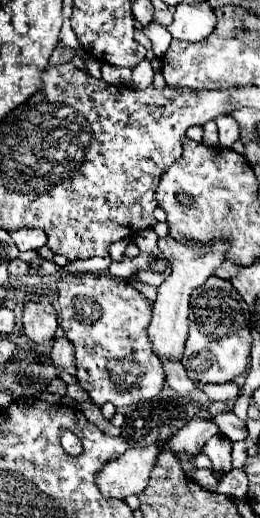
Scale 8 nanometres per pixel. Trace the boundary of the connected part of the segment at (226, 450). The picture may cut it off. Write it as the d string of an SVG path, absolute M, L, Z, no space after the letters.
M214 435L202 449L210 461L214 463L214 471L218 473L230 473L232 471L232 443L224 435Z

